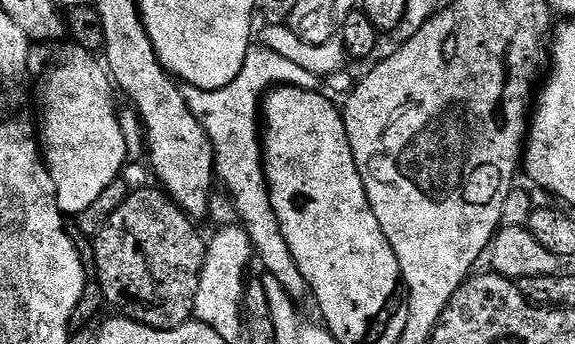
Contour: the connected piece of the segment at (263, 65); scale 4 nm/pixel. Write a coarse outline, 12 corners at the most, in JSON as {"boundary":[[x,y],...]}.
{"boundary":[[251,48],[221,90],[184,105],[215,143],[225,181],[269,286],[310,297],[265,181],[259,103],[303,73]]}

